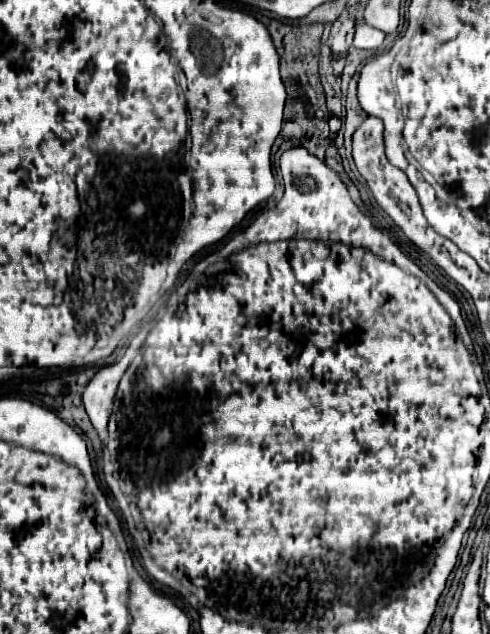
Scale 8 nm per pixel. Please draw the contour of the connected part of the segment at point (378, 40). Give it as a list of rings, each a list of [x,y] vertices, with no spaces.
[[[360,24],[356,28],[356,34],[354,34],[354,46],[356,48],[362,48],[362,50],[376,50],[378,46],[382,46],[384,42],[384,32],[368,26],[368,24]]]

